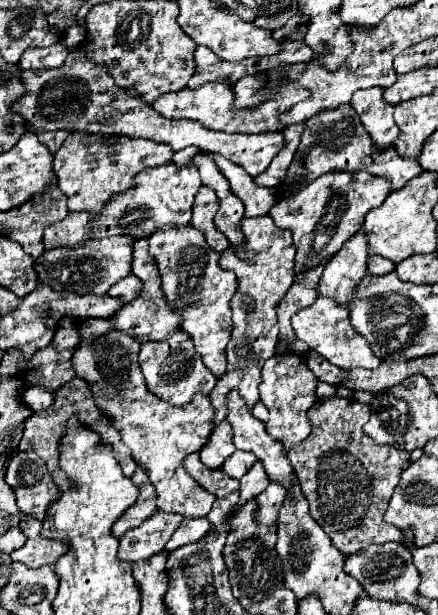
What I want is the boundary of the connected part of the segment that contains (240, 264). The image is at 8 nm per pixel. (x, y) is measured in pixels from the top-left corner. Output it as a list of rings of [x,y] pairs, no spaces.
[[[264,215],[264,217],[244,217],[240,223],[240,229],[244,233],[244,251],[254,251],[254,259],[246,261],[238,257],[236,247],[228,245],[218,259],[218,265],[222,269],[230,269],[236,273],[238,279],[238,291],[234,293],[230,307],[232,307],[232,335],[230,343],[226,347],[228,355],[228,367],[226,375],[216,383],[214,391],[210,393],[210,401],[216,407],[216,417],[214,421],[224,421],[226,417],[226,407],[224,399],[230,389],[238,389],[240,397],[248,403],[252,409],[254,403],[260,399],[258,397],[258,385],[260,385],[260,369],[262,363],[266,363],[268,357],[274,355],[276,341],[278,341],[278,321],[276,321],[276,305],[278,301],[286,295],[290,285],[294,283],[294,243],[292,235],[286,229],[278,229],[274,221]]]

